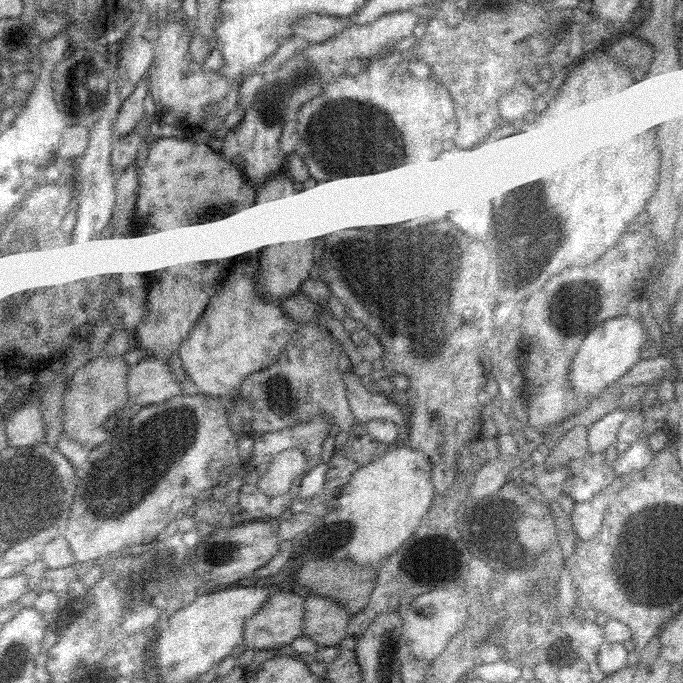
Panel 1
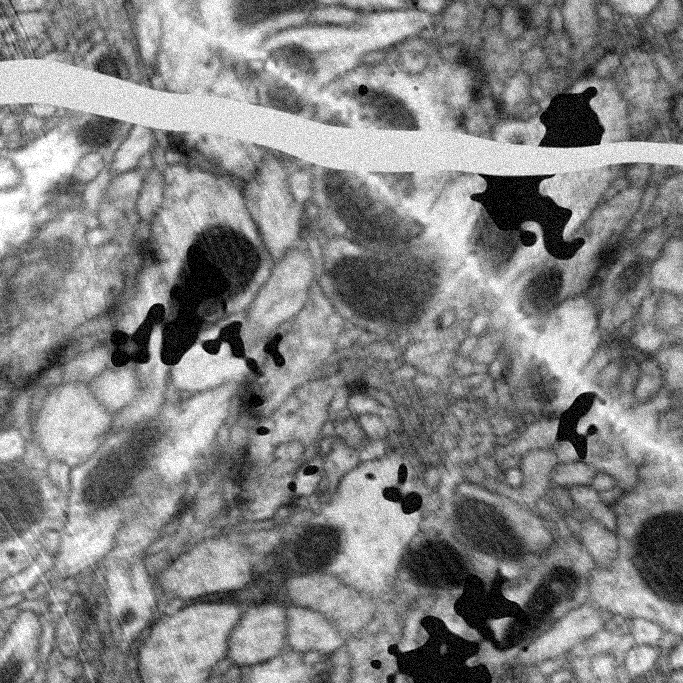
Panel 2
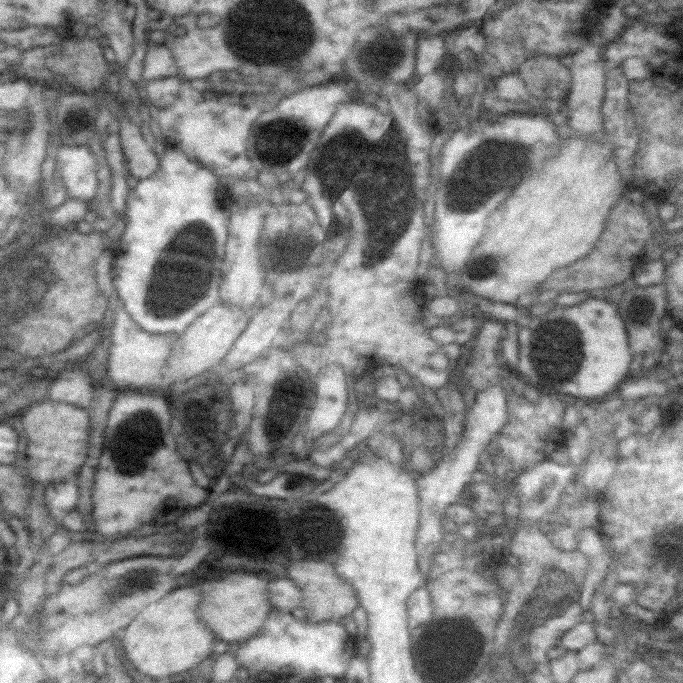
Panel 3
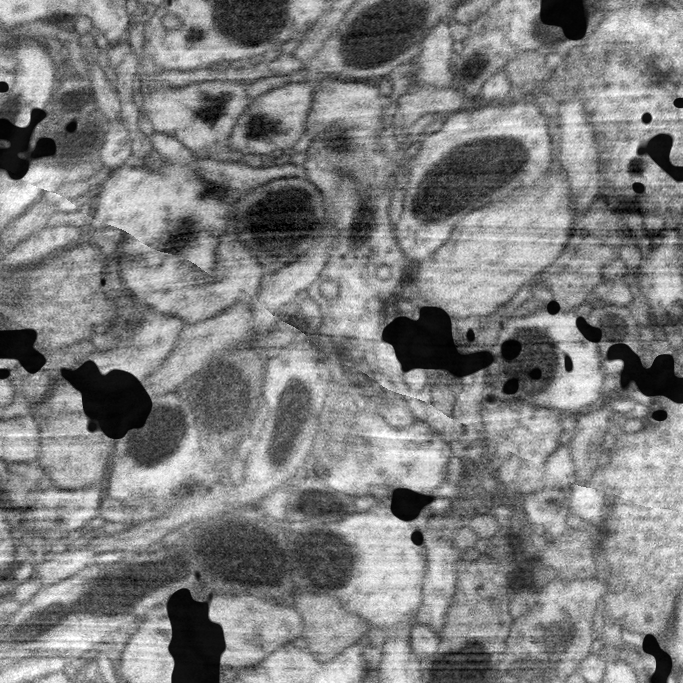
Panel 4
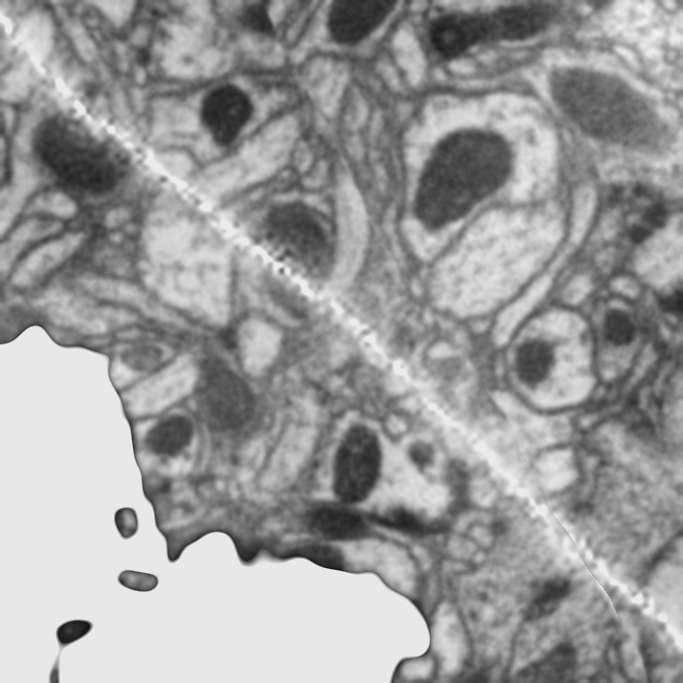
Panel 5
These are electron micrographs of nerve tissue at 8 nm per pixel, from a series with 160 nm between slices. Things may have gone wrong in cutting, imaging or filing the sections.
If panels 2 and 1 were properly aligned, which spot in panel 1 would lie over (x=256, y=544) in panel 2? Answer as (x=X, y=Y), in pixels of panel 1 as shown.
(x=265, y=541)

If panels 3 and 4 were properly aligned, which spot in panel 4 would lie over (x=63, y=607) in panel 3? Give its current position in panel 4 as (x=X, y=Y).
(x=84, y=593)

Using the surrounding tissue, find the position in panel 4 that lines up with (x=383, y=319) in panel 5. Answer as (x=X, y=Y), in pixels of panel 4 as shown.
(x=364, y=282)

